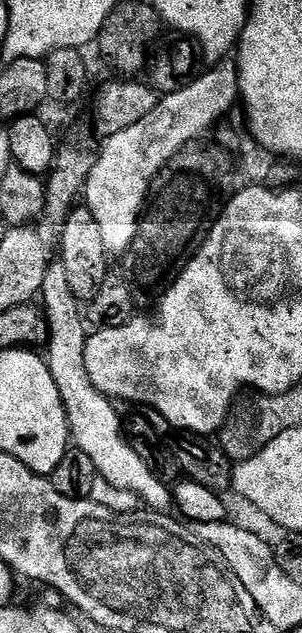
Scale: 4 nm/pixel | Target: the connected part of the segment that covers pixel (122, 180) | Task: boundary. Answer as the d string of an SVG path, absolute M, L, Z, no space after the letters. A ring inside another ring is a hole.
M229 57L223 58L218 64L204 70L189 87L181 91L164 94L153 111L145 115L140 122L135 123L125 131L119 131L104 140L102 151L96 156L93 170L87 176L83 199L86 208L90 209L93 217L100 226L100 234L104 240L105 249L112 256L121 253L126 254L135 241L136 231L139 229L139 218L146 204L147 193L152 180L163 169L163 165L169 161L181 149L198 140L211 125L215 124L234 103L239 96L239 69L238 64Z

